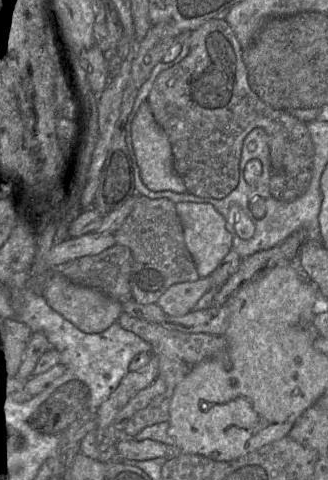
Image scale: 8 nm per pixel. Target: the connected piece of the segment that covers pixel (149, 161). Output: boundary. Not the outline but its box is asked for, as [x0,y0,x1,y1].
[131,101,187,192]

